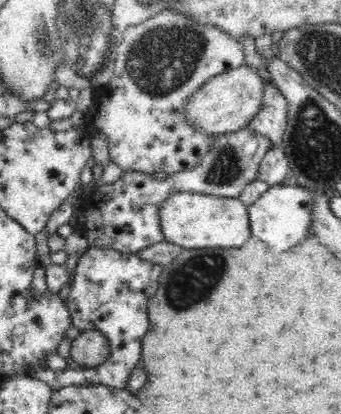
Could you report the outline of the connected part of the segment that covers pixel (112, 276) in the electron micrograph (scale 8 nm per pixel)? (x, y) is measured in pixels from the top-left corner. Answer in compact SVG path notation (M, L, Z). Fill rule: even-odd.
M88 247L78 258L72 288L65 306L71 314L71 326L81 332L94 328L107 337L110 355L96 367L71 366L60 371L30 366L26 374L44 380L51 388L69 385L104 385L126 389L128 378L142 357L142 340L149 330L149 299L157 292L163 266L145 260L137 253L122 253L112 248Z

